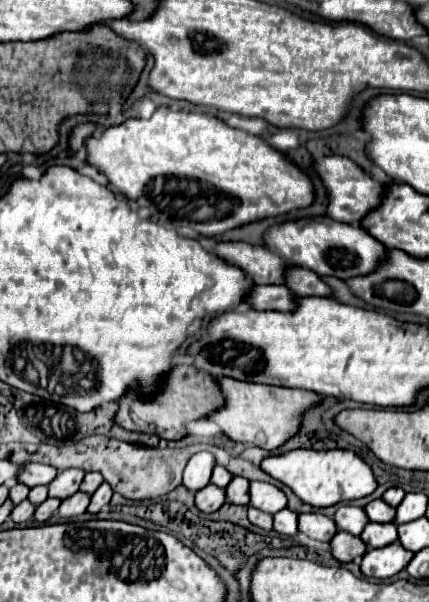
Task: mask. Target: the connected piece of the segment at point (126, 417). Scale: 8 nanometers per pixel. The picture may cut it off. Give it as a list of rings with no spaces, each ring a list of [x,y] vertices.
[[[177,365],[173,367],[171,375],[167,377],[161,395],[157,395],[151,401],[141,401],[135,393],[127,393],[119,401],[119,413],[115,415],[115,421],[129,429],[129,431],[141,431],[141,433],[153,433],[163,439],[179,441],[187,435],[185,425],[189,421],[205,419],[211,413],[225,407],[225,397],[221,393],[219,381],[215,377],[209,377],[205,371],[199,371],[197,367]]]

